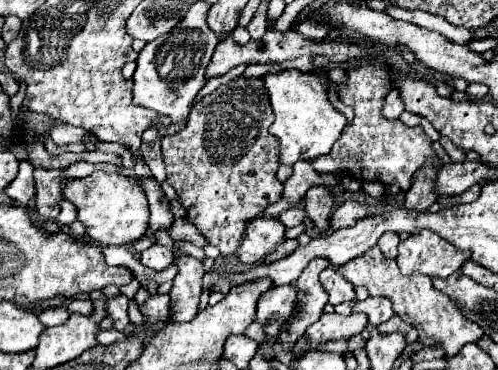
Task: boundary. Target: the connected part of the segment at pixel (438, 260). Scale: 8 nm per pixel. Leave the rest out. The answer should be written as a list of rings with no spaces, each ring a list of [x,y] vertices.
[[[422,230],[416,236],[400,242],[398,268],[402,274],[420,272],[430,278],[446,278],[456,272],[470,252],[462,252],[432,230]]]

